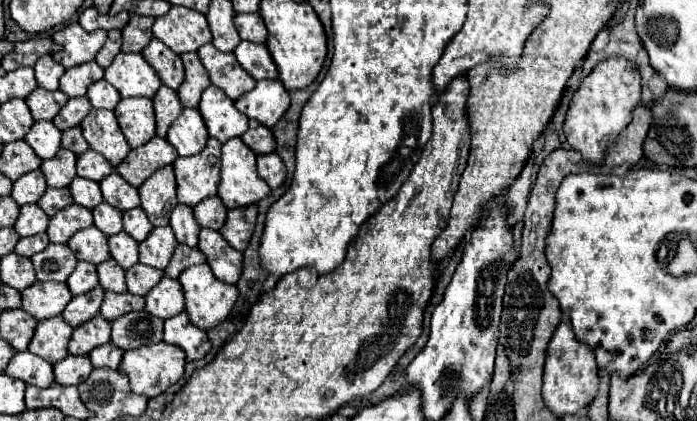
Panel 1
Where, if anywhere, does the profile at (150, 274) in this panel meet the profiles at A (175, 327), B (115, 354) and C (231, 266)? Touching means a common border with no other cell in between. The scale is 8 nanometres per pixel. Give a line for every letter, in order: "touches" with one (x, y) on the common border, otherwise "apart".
A: apart
B: apart
C: apart

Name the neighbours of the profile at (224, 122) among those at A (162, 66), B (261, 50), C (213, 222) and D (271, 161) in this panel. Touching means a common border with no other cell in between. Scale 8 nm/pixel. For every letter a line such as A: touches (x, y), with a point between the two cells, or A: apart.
A: apart
B: apart
C: apart
D: apart

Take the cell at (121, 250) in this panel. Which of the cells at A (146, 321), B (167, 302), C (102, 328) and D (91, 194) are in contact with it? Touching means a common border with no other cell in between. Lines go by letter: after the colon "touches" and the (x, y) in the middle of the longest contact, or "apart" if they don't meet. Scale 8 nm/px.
A: apart
B: apart
C: apart
D: apart

